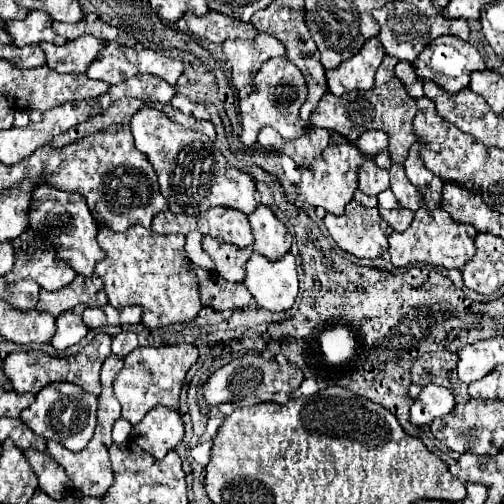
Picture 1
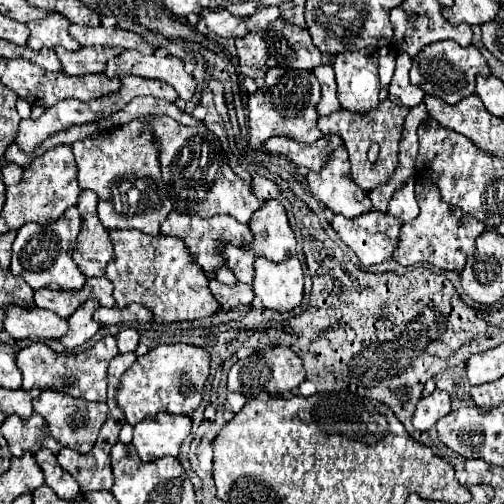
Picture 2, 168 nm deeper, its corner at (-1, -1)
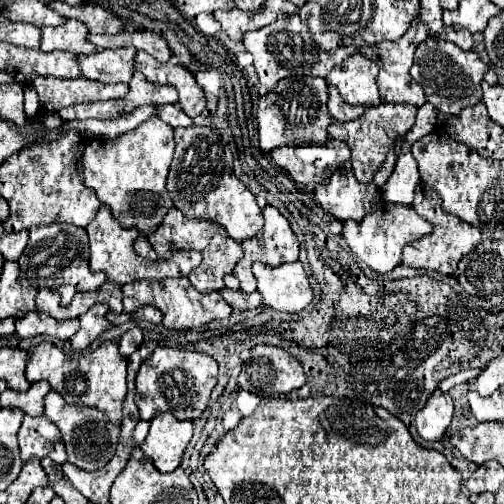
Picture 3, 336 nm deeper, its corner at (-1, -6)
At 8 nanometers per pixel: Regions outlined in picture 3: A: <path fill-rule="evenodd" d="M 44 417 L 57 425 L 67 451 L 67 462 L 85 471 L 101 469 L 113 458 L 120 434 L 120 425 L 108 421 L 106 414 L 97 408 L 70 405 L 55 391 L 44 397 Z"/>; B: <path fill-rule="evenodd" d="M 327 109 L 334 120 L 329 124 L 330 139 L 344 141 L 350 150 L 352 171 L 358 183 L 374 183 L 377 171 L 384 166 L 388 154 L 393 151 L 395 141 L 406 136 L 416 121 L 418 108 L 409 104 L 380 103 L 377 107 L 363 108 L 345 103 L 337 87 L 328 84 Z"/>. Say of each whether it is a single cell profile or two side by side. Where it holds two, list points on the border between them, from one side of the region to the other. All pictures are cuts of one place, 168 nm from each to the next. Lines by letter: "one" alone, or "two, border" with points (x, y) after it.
A: one
B: two, border (364, 108), (363, 112), (352, 120), (334, 121)

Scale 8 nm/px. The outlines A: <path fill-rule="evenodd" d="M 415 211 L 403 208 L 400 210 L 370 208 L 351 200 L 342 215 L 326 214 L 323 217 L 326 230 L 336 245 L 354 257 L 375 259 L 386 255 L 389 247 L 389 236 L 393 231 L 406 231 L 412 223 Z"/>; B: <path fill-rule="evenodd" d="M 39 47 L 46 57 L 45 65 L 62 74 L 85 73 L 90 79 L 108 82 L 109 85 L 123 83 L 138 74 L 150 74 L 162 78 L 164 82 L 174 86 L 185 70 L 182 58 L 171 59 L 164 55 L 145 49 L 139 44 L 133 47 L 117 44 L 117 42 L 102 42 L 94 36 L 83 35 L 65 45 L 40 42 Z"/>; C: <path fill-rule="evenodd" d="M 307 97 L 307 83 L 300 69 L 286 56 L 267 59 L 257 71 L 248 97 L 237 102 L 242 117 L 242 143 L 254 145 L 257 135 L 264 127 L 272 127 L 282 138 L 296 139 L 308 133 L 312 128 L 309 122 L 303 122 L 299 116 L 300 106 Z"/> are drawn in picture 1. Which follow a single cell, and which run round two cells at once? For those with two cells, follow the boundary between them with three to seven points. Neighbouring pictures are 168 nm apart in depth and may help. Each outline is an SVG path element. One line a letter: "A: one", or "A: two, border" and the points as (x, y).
A: two, border (378, 207), (379, 215), (393, 230)
B: two, border (104, 42), (98, 54), (87, 65), (85, 72)
C: one

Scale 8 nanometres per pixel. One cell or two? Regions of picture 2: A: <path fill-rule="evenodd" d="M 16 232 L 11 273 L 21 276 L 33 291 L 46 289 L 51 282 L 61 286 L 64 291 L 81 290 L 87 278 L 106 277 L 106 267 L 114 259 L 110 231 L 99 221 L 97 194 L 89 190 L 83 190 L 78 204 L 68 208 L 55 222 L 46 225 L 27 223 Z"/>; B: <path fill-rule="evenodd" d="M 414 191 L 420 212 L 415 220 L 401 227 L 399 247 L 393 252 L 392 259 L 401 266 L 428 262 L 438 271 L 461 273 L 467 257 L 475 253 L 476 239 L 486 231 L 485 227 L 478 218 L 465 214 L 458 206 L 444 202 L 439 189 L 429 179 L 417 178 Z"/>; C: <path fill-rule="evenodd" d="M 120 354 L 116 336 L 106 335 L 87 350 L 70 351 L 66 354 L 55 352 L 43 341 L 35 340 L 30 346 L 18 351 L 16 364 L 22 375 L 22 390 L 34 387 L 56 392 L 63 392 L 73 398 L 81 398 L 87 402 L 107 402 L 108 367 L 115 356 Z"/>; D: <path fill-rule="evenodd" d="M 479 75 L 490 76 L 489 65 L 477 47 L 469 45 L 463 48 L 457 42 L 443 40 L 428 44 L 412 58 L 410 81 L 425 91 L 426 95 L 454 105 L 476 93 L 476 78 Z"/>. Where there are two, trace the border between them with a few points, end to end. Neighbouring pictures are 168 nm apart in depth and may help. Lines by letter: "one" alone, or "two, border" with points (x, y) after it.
A: two, border (76, 206), (81, 225), (71, 254), (72, 260), (86, 278)
B: one
C: one
D: one

